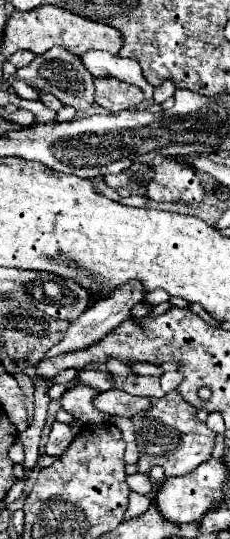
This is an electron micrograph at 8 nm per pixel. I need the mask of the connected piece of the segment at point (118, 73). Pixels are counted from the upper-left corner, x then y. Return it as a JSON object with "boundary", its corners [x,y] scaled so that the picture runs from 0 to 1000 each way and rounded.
{"boundary":[[[374,95],[365,102],[348,102],[348,113],[365,117],[365,124],[426,147],[513,147],[513,150],[548,150],[574,158],[617,161],[635,184],[661,184],[661,158],[626,147],[609,121],[574,109],[539,109],[513,102],[478,102],[452,95]]]}

